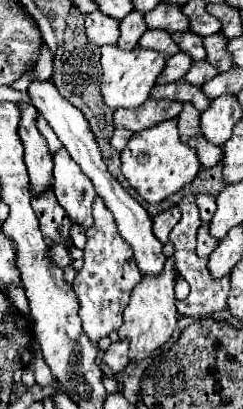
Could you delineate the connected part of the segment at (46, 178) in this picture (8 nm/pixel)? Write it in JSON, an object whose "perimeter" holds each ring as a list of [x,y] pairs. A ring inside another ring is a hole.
{"perimeter":[[[18,102],[20,108],[20,140],[24,146],[24,162],[28,166],[30,174],[30,188],[32,194],[40,194],[42,190],[52,186],[52,154],[48,150],[46,138],[40,134],[36,120],[38,120],[38,110],[32,104]]]}

